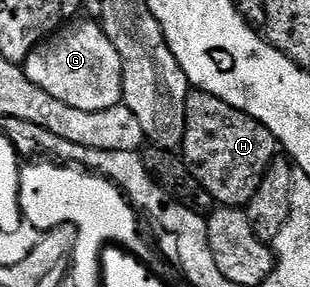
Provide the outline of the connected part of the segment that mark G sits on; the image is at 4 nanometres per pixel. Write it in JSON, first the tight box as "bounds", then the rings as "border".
{"bounds":[23,19,123,111],"border":[[[85,19],[89,21],[74,20],[72,23],[66,24],[60,31],[52,34],[48,39],[41,42],[36,49],[31,50],[27,55],[27,59],[23,63],[23,68],[27,79],[31,79],[31,83],[35,83],[35,87],[43,87],[43,91],[47,91],[47,95],[51,95],[51,99],[59,99],[59,103],[67,103],[67,107],[79,107],[79,111],[107,111],[107,107],[115,107],[122,104],[123,98],[123,63],[119,51],[115,51],[115,43],[111,43],[111,39],[107,39],[105,30],[100,24],[93,19]]]}

